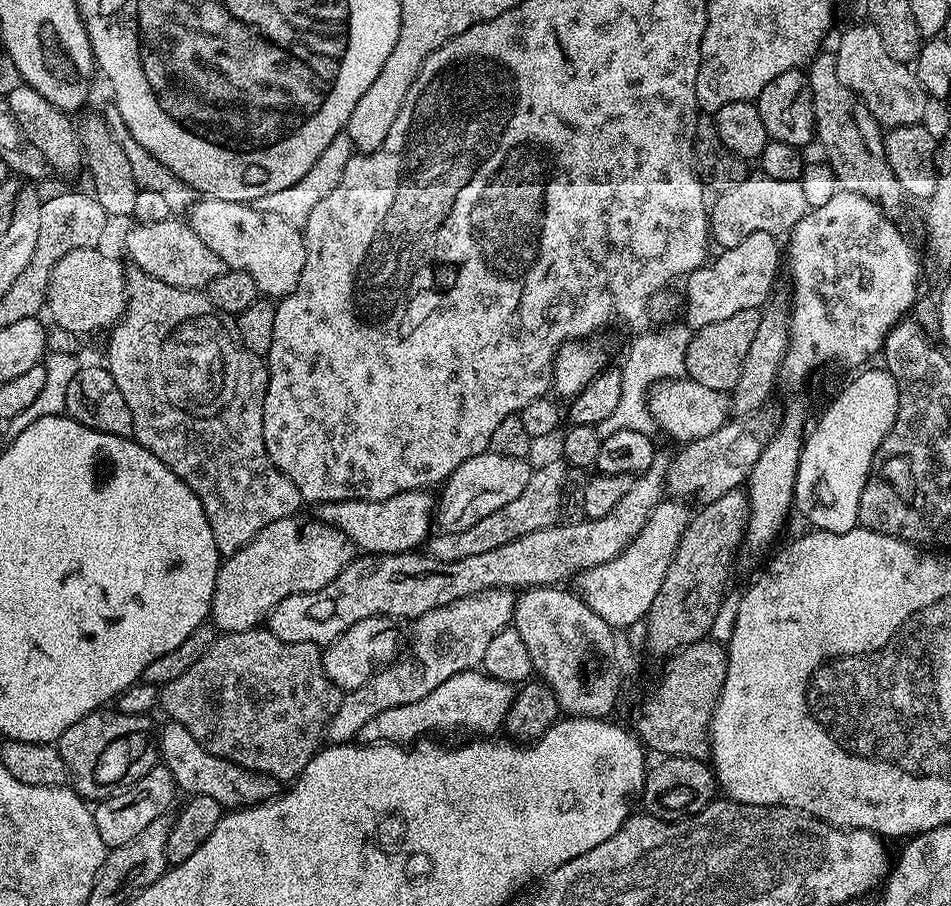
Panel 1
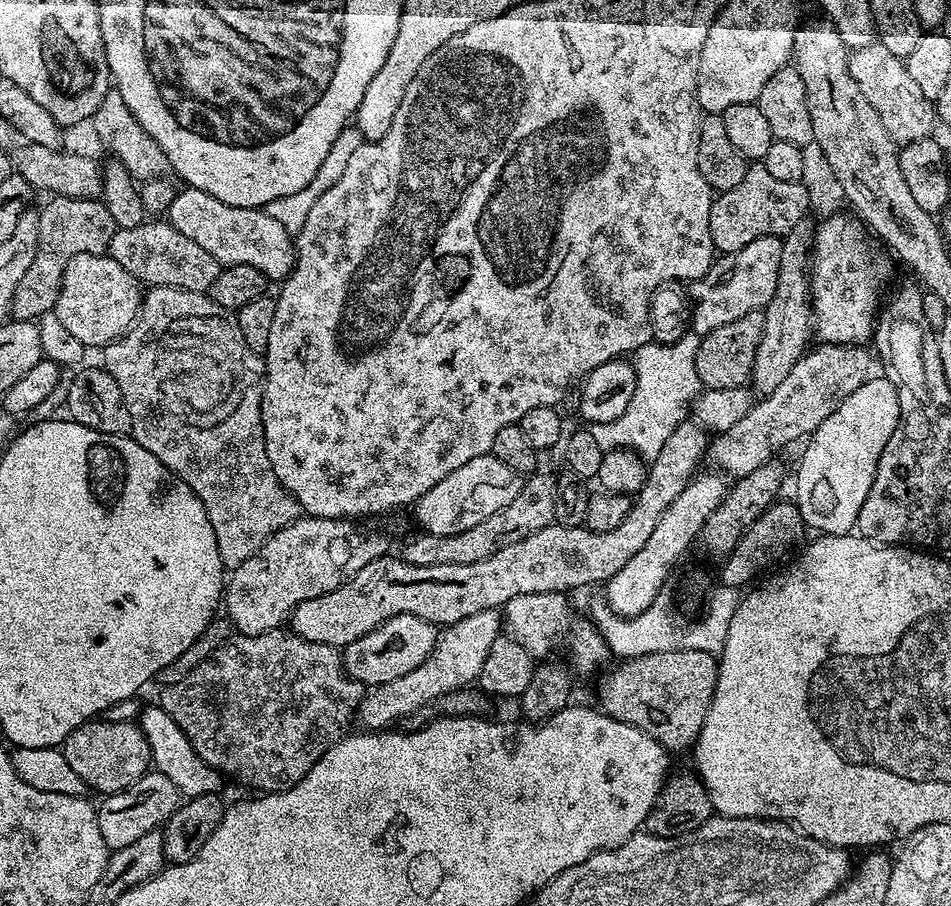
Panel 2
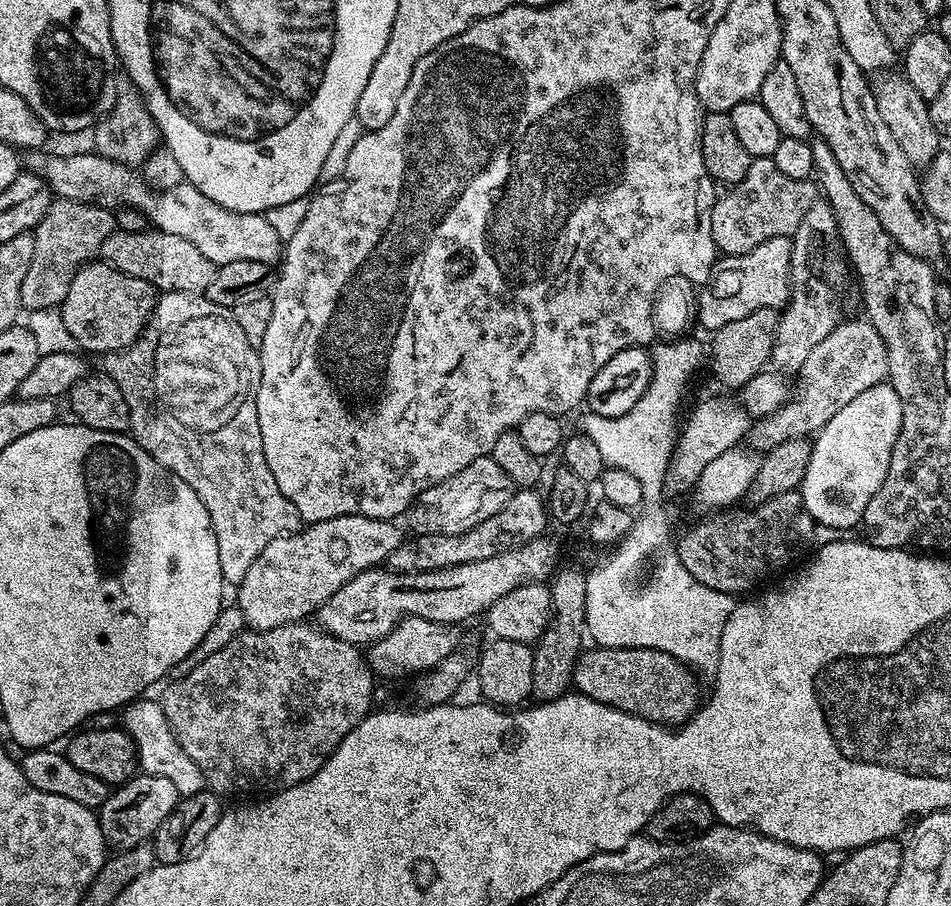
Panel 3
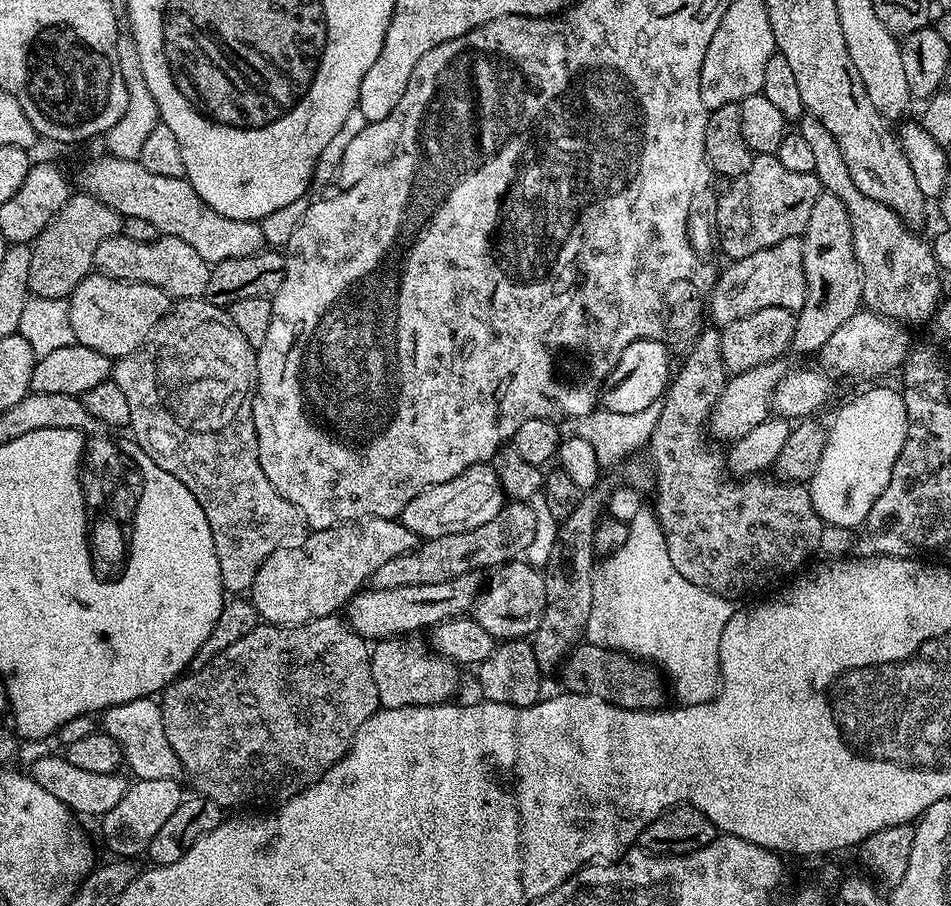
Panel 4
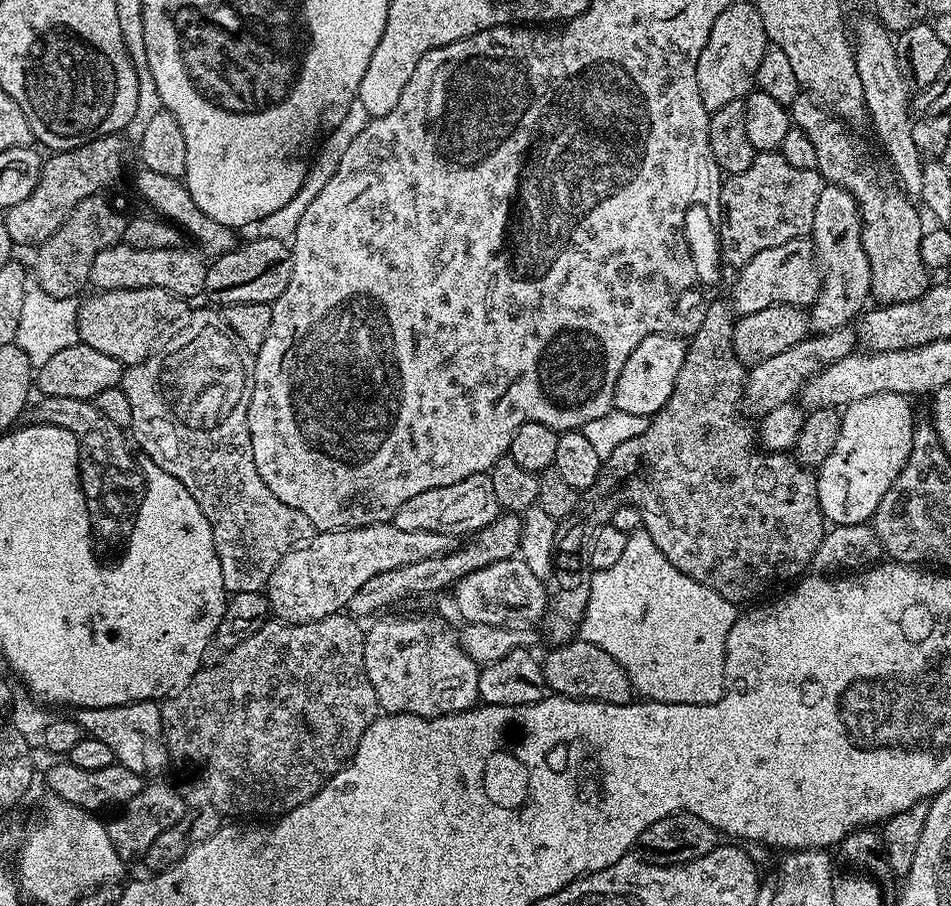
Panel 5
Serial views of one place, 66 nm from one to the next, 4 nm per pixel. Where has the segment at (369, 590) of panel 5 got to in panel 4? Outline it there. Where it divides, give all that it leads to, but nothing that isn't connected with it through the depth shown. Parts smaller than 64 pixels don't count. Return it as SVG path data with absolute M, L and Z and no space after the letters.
M508 502L502 510L498 510L498 514L494 514L494 518L490 518L490 522L474 526L474 530L462 530L462 534L446 534L442 538L417 543L412 551L398 554L398 558L390 558L390 562L378 566L370 581L371 587L397 588L411 584L433 584L471 572L479 573L480 568L495 570L502 564L523 557L529 546L538 540L536 531L540 528L540 520L532 507L528 502Z

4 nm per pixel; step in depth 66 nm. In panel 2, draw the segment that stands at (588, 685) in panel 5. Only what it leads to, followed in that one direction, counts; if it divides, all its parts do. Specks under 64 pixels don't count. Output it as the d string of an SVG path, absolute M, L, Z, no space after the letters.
M673 650L629 656L617 664L600 684L600 711L642 729L669 753L691 749L706 722L716 689L717 657L702 650Z

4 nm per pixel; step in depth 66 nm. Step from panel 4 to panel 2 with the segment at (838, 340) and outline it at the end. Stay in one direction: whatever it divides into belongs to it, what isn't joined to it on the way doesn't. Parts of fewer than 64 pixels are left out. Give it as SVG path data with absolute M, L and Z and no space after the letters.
M825 344L813 347L805 352L804 357L786 374L786 378L770 395L757 399L752 408L730 430L715 435L708 446L707 459L713 460L721 473L732 478L739 478L758 470L767 460L773 459L787 444L795 442L799 436L811 437L838 406L858 386L870 378L868 372L874 368L874 356L867 347L854 344Z

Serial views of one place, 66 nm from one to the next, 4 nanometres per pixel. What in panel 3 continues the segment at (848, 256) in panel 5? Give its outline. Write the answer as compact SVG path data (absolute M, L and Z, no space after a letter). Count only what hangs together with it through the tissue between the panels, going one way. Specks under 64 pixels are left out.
M818 198L806 210L802 222L798 222L798 230L791 237L792 249L790 250L790 282L792 292L788 295L788 303L780 312L780 321L776 327L776 344L772 348L772 359L770 361L773 369L779 370L785 377L792 378L799 373L801 366L806 362L806 357L813 352L814 346L826 338L841 323L840 296L836 293L836 287L846 272L846 262L842 257L840 244L840 231L834 210L829 206L827 200Z

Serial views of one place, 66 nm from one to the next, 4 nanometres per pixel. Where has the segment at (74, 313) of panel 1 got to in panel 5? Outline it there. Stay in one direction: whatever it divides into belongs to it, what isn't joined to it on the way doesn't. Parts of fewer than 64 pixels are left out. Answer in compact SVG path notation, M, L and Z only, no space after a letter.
M135 288L109 292L96 290L91 294L93 296L85 295L79 301L80 343L94 346L94 350L99 350L101 354L110 354L110 358L125 366L141 364L146 357L153 355L157 347L156 339L167 328L175 329L181 322L187 321L190 315L189 301L185 297L176 296L173 292L161 288Z

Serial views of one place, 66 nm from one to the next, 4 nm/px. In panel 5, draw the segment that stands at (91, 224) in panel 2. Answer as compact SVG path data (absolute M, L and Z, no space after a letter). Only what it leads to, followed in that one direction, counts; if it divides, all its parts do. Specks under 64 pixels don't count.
M97 194L78 202L78 206L70 210L66 222L62 222L62 226L58 226L58 230L54 230L54 234L50 234L50 238L46 238L46 242L35 249L34 283L46 290L46 294L54 298L79 297L88 284L90 266L94 266L94 254L102 254L102 250L111 244L123 241L126 216L115 212L104 198Z

